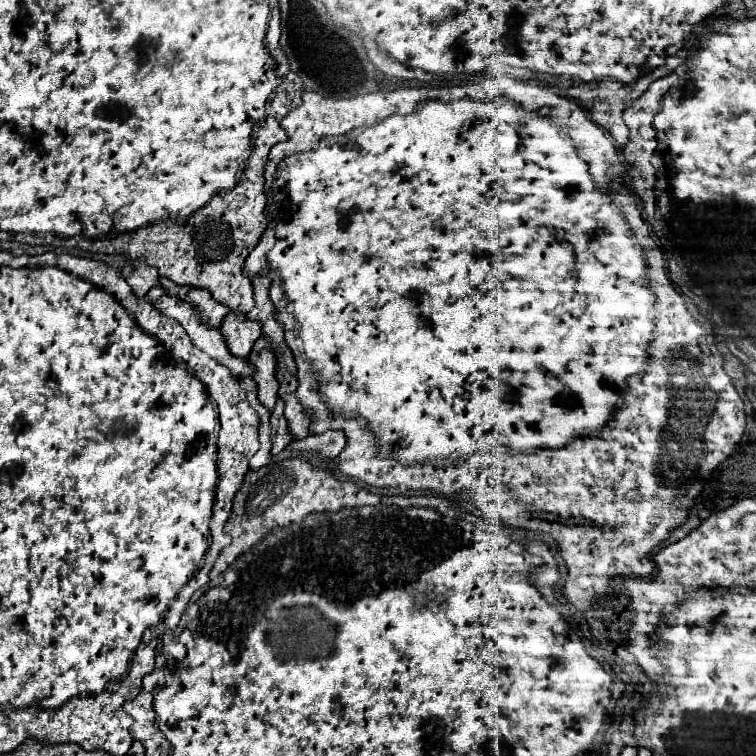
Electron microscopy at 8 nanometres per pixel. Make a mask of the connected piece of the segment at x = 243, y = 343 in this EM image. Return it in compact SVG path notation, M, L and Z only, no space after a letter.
M228 312L222 322L222 334L234 356L246 358L254 342L262 336L262 324L248 320L248 316L238 316L238 312Z

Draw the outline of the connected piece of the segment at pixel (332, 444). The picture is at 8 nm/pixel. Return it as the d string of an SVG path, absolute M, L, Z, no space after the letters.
M328 430L324 434L310 434L308 438L294 440L288 450L312 450L320 458L336 458L346 446L346 436L342 430Z

